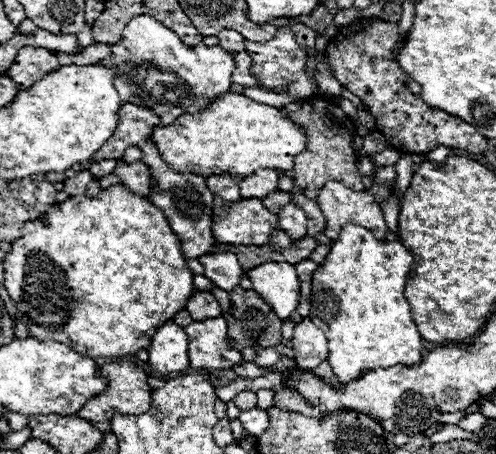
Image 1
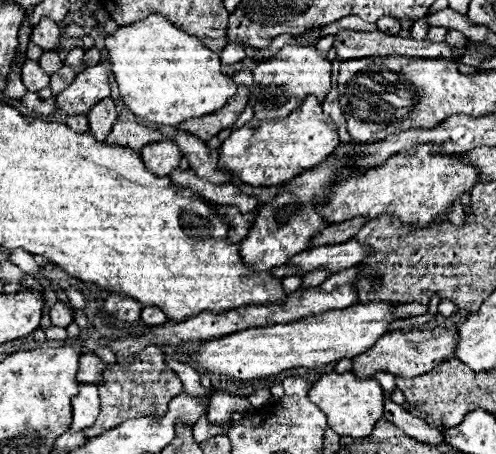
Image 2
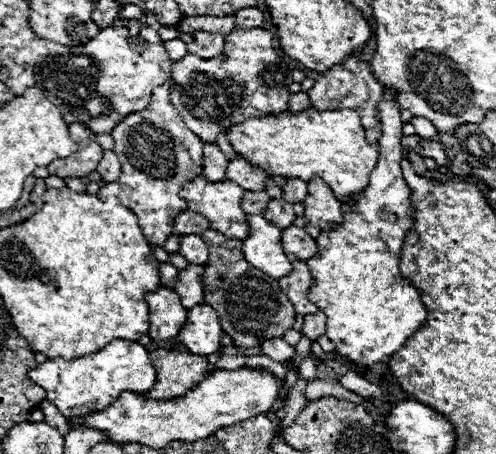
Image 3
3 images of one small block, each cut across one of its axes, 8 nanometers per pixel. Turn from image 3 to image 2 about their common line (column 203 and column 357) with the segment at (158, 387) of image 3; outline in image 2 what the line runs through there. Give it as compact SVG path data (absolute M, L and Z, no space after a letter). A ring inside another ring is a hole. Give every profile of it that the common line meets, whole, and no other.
M438 326L434 330L392 330L386 332L372 348L368 348L364 354L352 358L352 372L356 374L358 380L368 380L376 372L390 372L400 378L412 378L412 376L422 376L430 372L436 364L450 360L454 356L456 348L456 330L458 326Z

